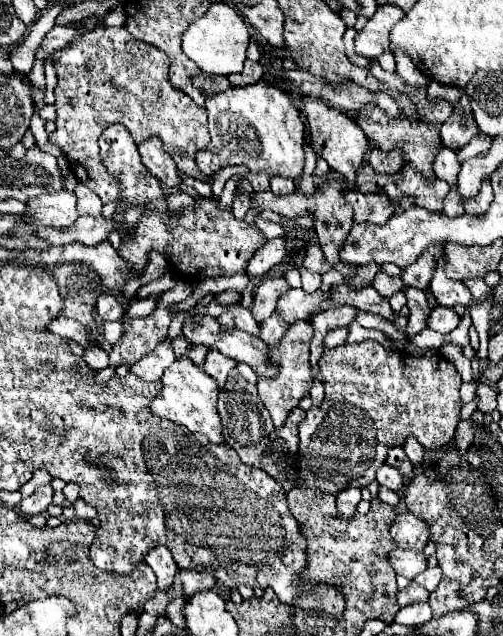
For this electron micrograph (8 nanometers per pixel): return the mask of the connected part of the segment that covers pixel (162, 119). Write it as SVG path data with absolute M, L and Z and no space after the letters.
M96 27L74 37L74 53L54 53L54 69L58 75L56 95L56 131L50 143L58 145L66 155L80 183L90 187L102 203L118 199L118 183L106 171L100 158L98 139L112 123L122 123L136 143L148 137L160 137L166 153L176 161L178 169L194 179L212 183L198 171L194 163L196 149L210 145L206 111L198 107L186 93L172 87L168 79L168 57L164 51L138 41L126 27Z

